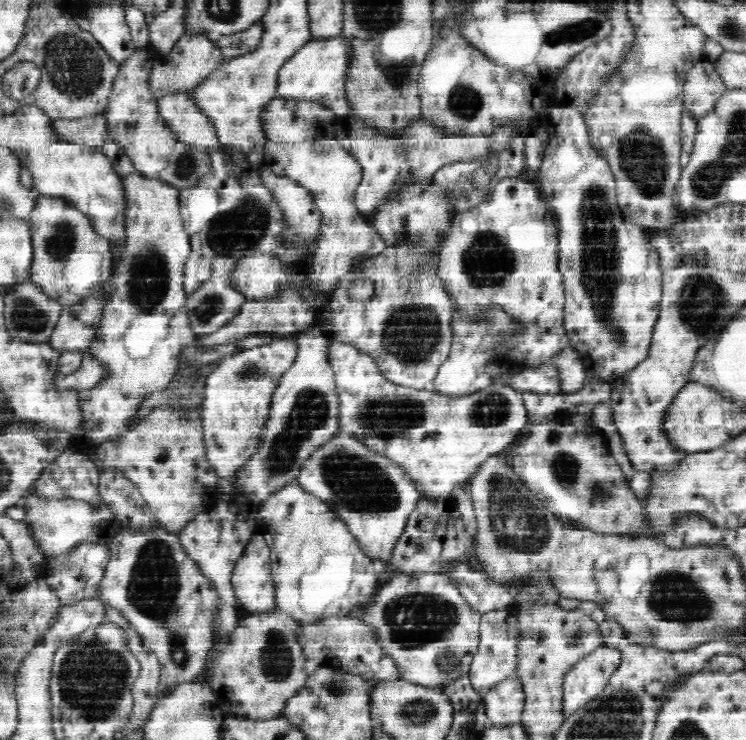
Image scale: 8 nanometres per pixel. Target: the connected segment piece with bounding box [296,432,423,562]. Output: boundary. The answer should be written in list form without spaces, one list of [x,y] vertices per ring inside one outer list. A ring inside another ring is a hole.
[[[338,432],[323,446],[303,462],[296,481],[306,492],[331,505],[370,559],[380,559],[380,562],[391,559],[396,541],[404,534],[410,515],[423,498],[421,492],[396,463],[368,450],[348,432]]]

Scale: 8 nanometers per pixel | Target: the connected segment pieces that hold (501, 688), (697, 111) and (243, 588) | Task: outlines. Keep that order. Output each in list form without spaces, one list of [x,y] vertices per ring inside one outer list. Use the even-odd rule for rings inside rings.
[[[508,676],[485,694],[485,713],[489,723],[516,724],[521,721],[525,692],[519,678]]]
[[[703,59],[686,74],[683,86],[683,110],[700,120],[726,90],[724,81],[714,68],[713,61]]]
[[[254,534],[231,576],[234,595],[251,613],[274,613],[275,586],[271,577],[271,550],[264,537]]]

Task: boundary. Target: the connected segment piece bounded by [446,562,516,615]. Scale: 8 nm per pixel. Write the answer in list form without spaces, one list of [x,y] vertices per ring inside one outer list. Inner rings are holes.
[[[456,562],[446,574],[456,583],[460,595],[481,615],[495,610],[515,610],[512,591],[504,585],[492,583],[484,571],[472,570],[467,563]]]

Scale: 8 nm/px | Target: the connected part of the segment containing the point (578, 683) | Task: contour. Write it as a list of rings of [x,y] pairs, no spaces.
[[[602,644],[571,668],[563,678],[563,704],[565,716],[572,716],[604,692],[610,677],[623,662],[619,648]]]

